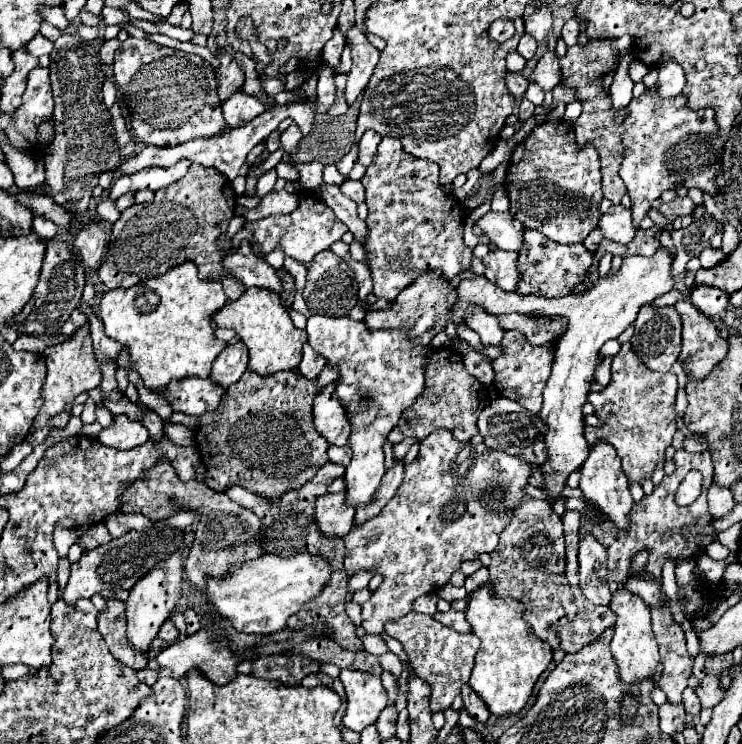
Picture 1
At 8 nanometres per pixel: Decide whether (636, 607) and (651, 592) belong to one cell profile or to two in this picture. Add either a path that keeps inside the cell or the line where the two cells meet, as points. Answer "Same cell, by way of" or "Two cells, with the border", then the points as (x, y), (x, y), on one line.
Two cells, with the border (622, 586), (626, 590), (641, 596), (646, 601), (646, 604), (650, 605), (652, 630), (659, 646), (659, 663)

